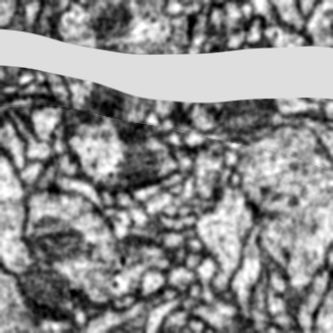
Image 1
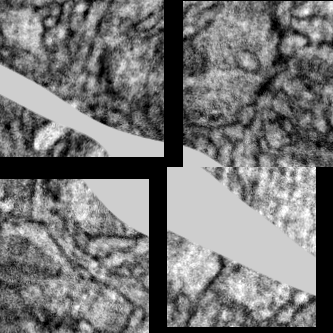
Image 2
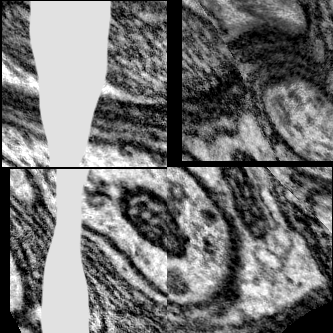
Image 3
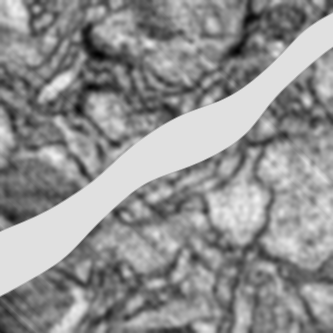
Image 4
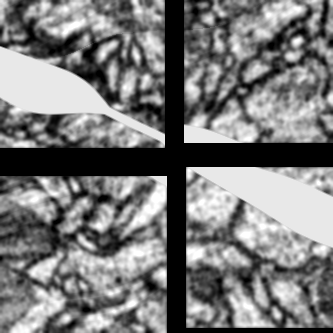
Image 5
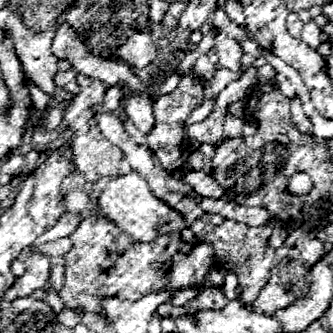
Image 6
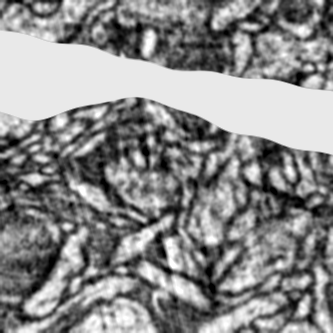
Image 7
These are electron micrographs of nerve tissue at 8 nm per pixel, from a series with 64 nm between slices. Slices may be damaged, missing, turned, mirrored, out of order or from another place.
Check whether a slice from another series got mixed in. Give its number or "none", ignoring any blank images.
3

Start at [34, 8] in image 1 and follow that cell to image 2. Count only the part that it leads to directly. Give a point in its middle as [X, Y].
[78, 60]

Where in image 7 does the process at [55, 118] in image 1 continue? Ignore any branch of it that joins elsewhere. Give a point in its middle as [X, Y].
[67, 136]

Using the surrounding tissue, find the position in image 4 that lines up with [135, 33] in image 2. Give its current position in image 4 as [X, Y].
[112, 0]

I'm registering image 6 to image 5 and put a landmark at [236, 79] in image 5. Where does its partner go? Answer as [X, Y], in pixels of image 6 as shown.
[197, 224]

